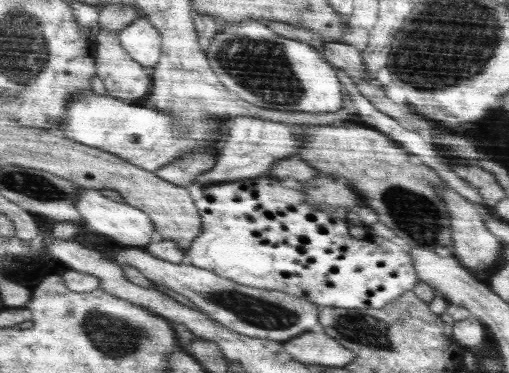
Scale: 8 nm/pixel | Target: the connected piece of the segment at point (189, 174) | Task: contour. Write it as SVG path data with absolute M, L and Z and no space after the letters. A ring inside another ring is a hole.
M191 154L182 160L174 161L164 168L158 169L154 173L164 178L164 181L187 189L199 181L199 177L204 173L215 168L216 159L214 157L216 157L214 154Z

